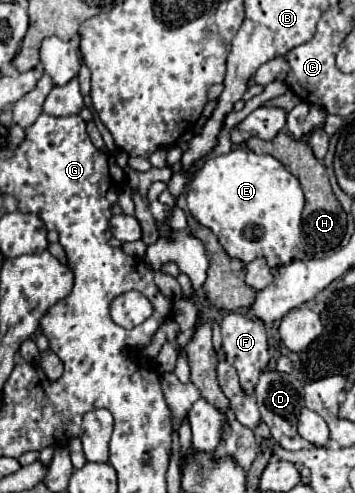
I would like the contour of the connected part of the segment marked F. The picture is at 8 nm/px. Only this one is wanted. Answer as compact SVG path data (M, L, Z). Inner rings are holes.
M229 312L221 320L221 336L223 336L225 358L231 366L235 366L243 392L253 394L259 376L269 370L269 360L271 360L271 346L269 346L265 324L259 318L247 318L239 312Z

